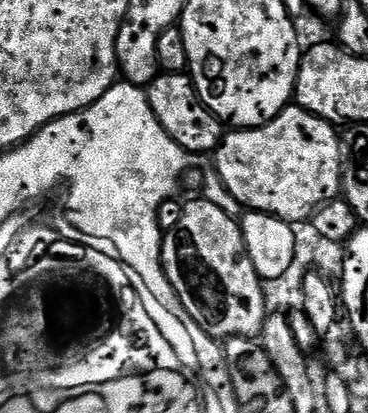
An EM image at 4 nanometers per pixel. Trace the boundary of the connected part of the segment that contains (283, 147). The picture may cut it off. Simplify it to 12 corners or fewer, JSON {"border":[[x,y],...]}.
{"border":[[291,105],[227,130],[213,170],[291,225],[339,198],[335,124]]}

